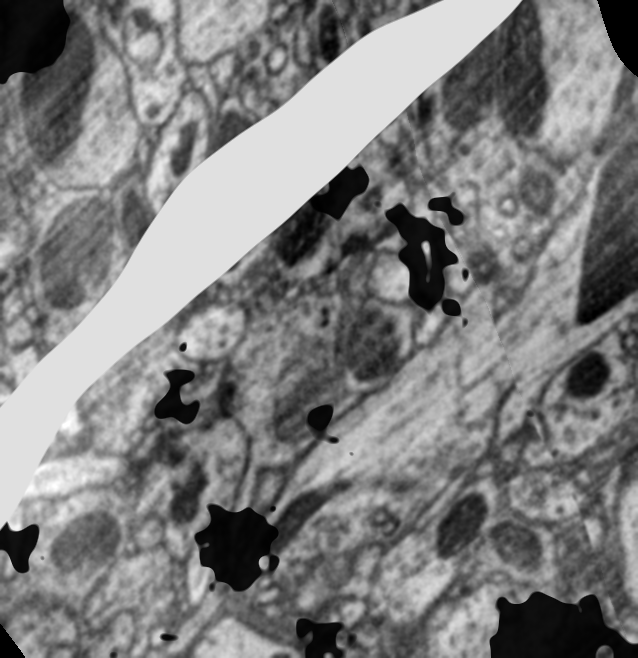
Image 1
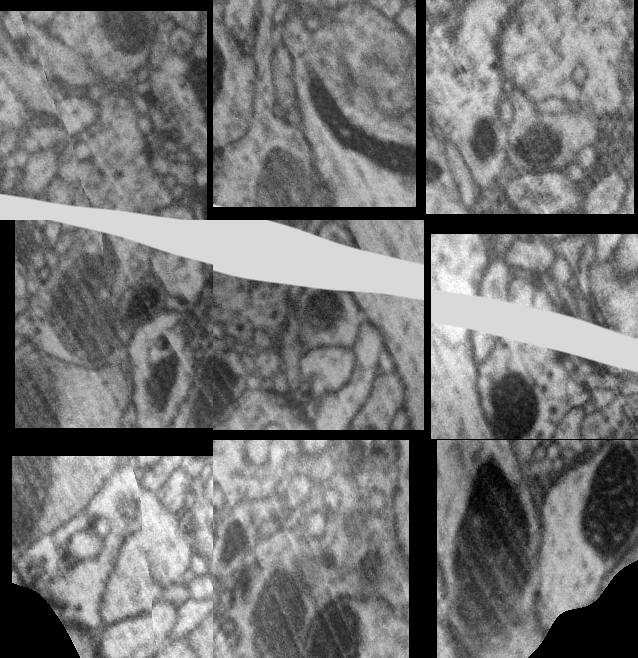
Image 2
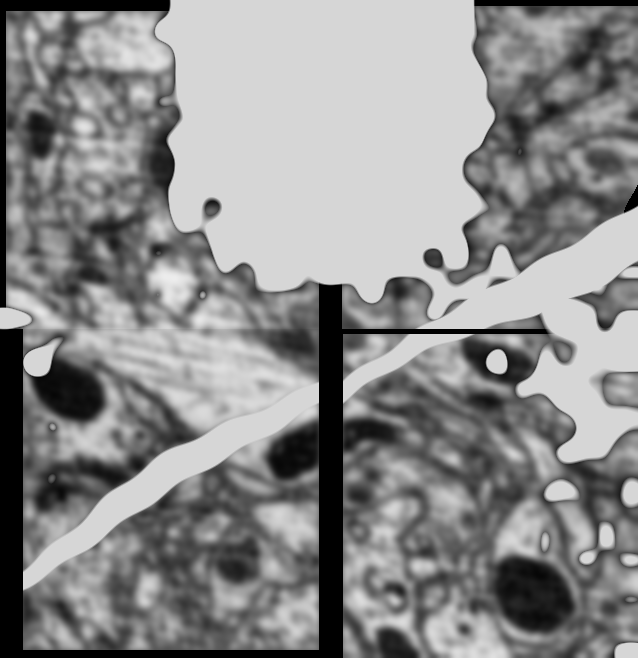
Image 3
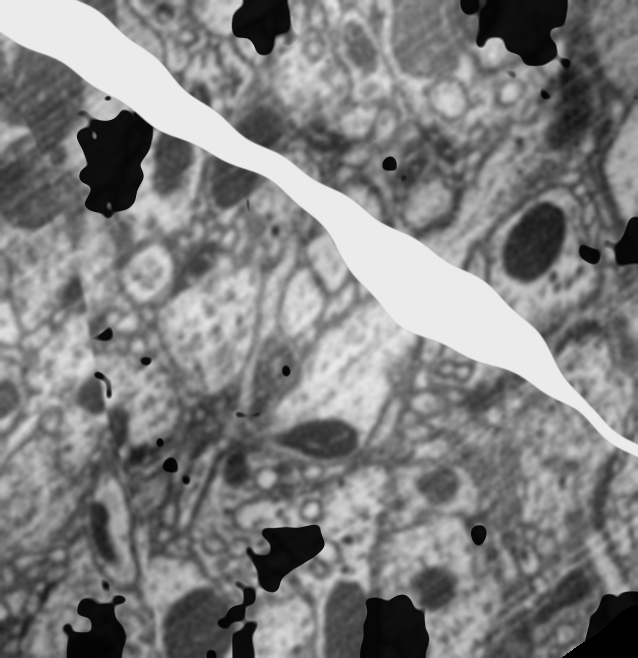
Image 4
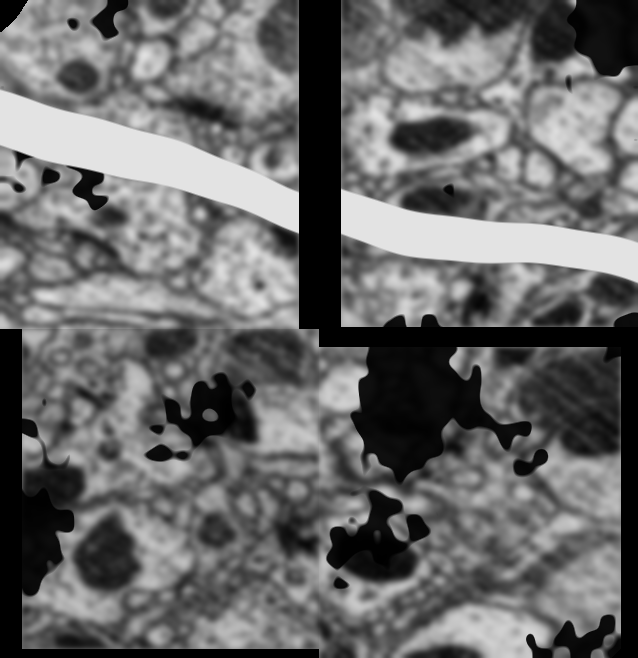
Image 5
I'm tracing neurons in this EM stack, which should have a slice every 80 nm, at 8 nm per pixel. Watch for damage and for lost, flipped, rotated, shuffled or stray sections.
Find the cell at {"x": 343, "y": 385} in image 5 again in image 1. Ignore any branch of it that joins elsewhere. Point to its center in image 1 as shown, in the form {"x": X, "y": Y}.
{"x": 391, "y": 279}

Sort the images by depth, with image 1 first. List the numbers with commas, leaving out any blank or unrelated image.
1, 2, 3, 4, 5

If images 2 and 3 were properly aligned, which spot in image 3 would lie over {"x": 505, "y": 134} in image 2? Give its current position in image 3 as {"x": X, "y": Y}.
{"x": 270, "y": 548}

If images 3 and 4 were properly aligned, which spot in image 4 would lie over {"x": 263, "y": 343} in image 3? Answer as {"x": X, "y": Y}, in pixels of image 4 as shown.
{"x": 300, "y": 350}

